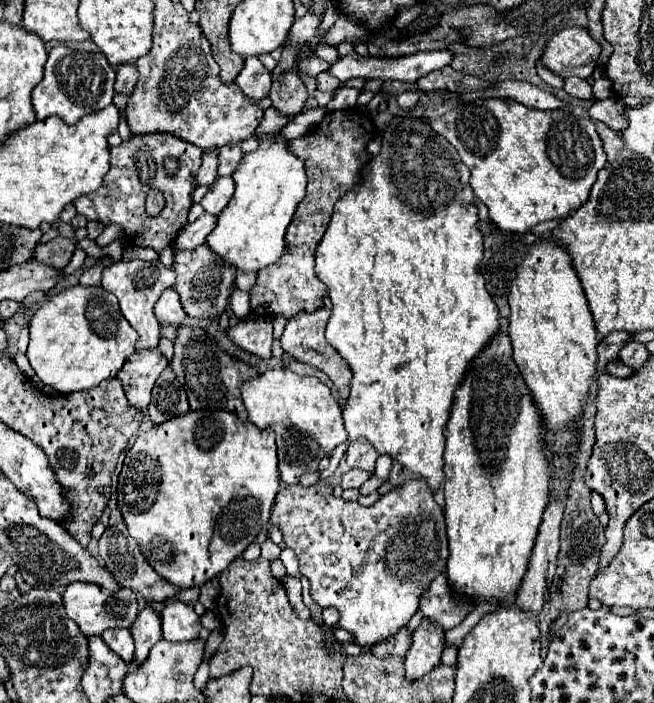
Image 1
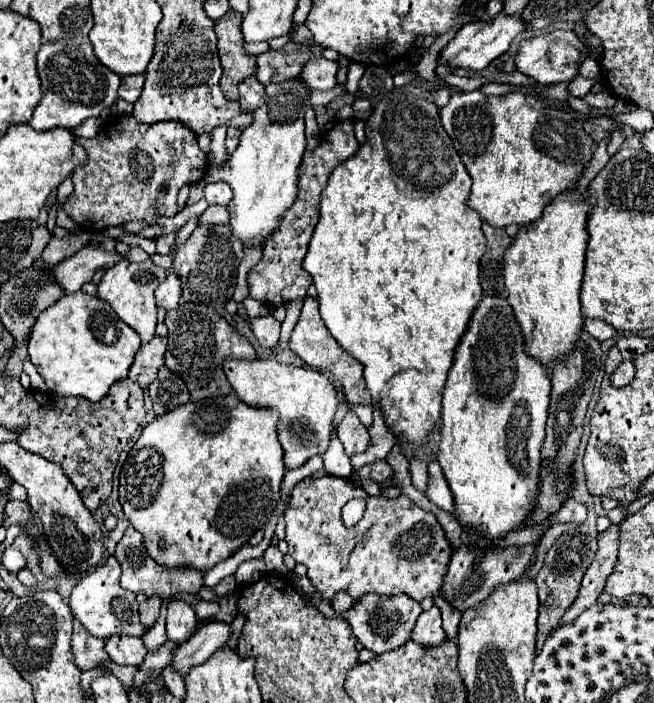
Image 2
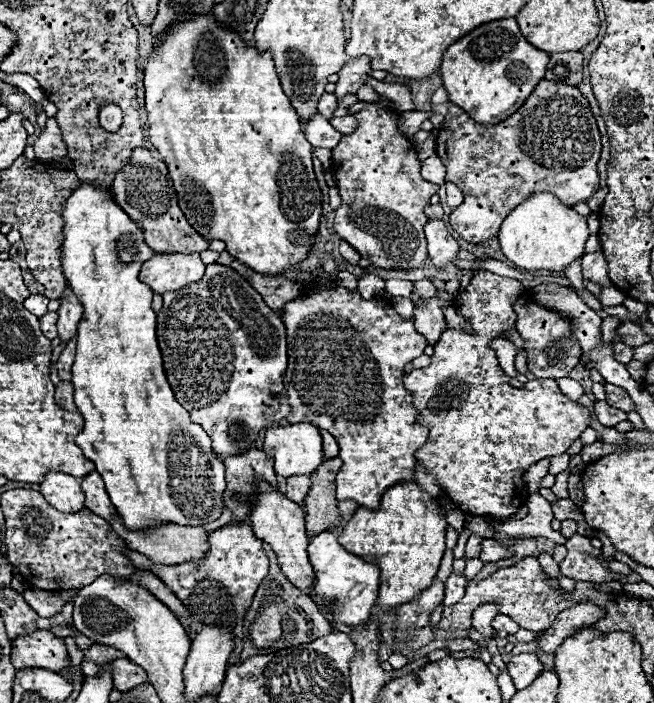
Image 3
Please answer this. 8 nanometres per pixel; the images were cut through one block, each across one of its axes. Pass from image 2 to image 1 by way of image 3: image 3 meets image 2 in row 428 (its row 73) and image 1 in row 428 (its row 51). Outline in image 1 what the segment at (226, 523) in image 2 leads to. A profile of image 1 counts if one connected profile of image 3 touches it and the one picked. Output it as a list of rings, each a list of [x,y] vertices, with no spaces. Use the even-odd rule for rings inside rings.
[[[198,410],[140,434],[126,452],[118,476],[118,508],[148,564],[170,584],[186,590],[220,576],[268,524],[280,488],[274,432],[258,430],[226,410]]]

